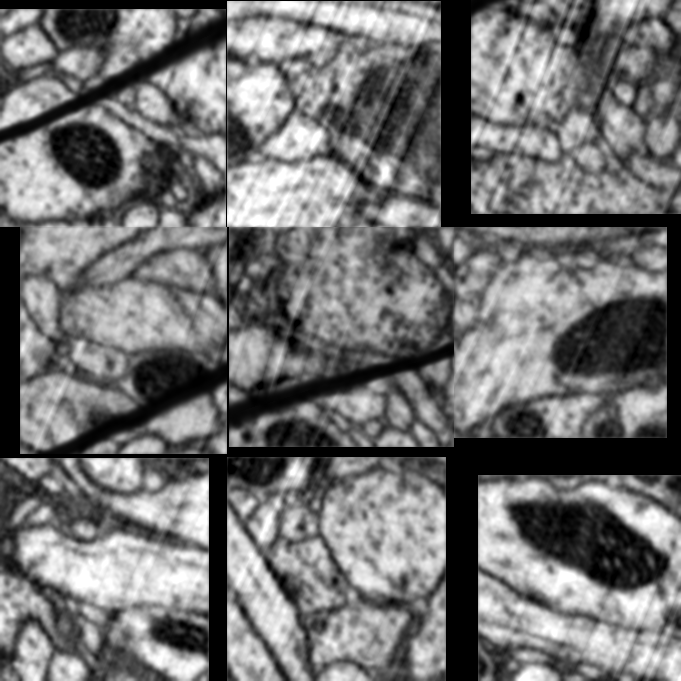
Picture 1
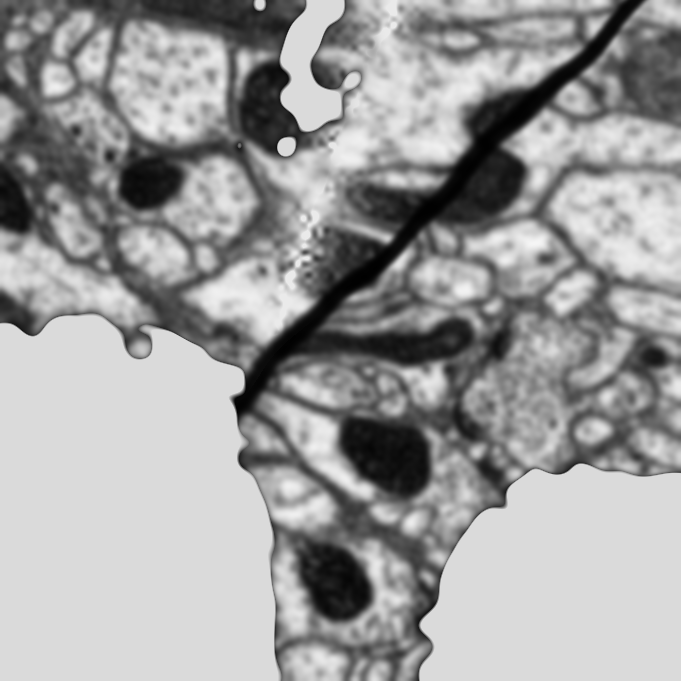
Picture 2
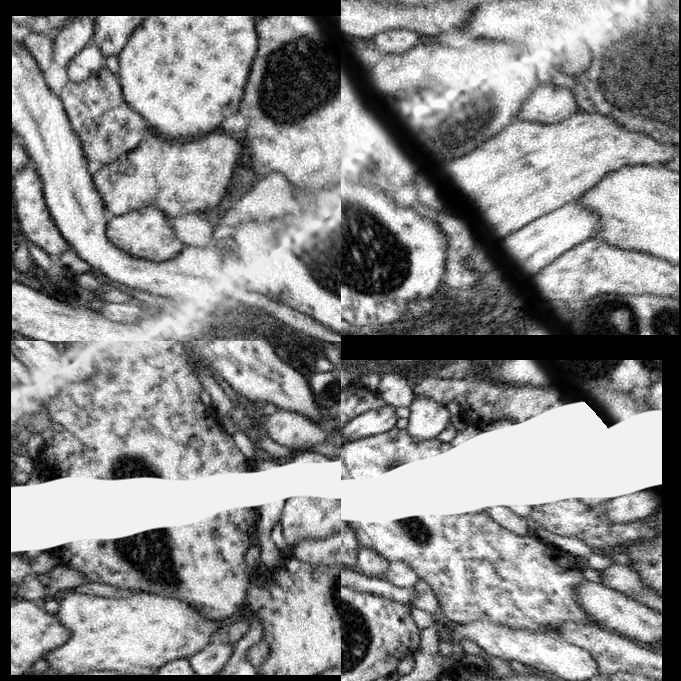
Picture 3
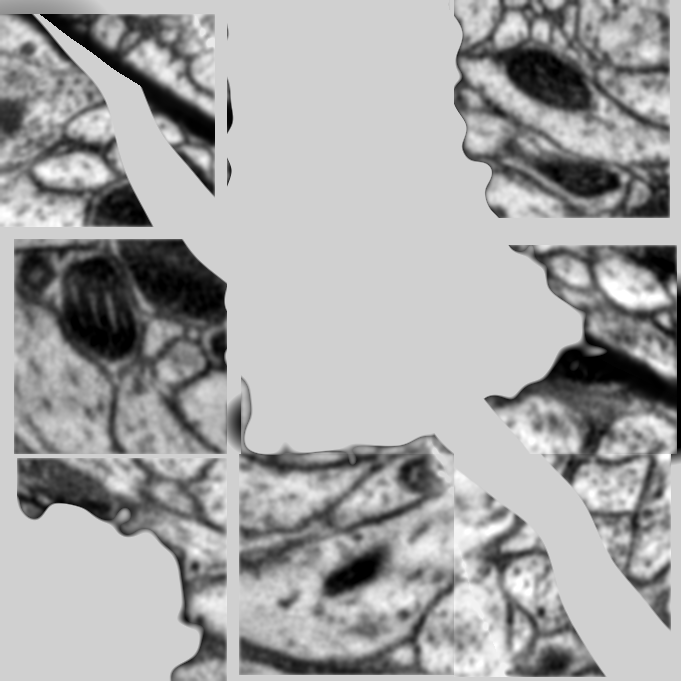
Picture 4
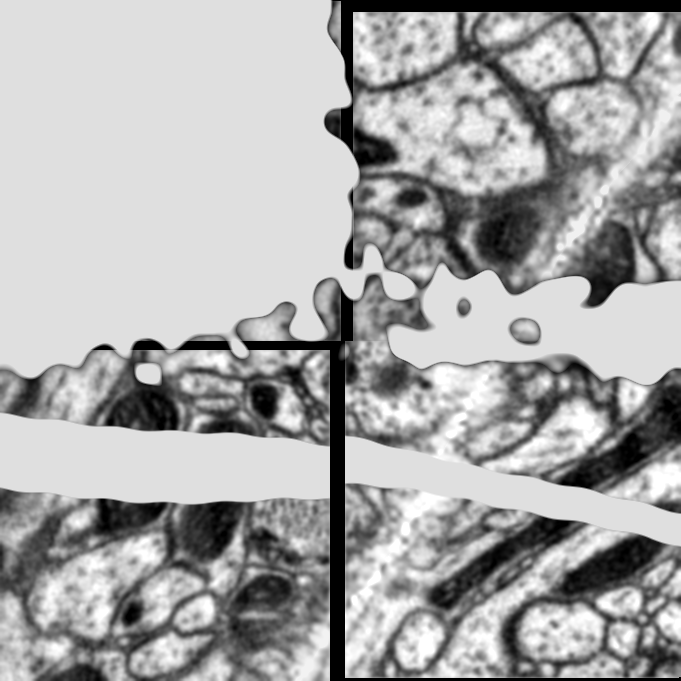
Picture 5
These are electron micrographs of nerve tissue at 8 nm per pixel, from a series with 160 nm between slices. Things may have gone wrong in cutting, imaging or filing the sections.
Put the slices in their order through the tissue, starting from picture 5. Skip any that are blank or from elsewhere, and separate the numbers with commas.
5, 4, 1, 3, 2

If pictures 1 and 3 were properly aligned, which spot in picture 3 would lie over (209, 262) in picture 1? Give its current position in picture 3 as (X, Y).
(629, 209)

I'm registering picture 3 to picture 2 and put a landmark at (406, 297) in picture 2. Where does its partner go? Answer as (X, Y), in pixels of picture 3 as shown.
(425, 290)

